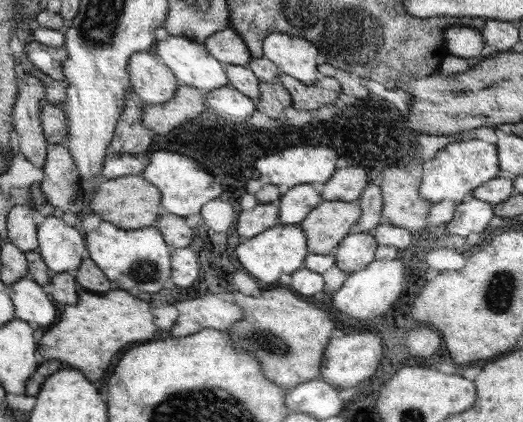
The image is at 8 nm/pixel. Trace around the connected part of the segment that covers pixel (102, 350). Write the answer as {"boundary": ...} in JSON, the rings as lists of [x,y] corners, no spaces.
{"boundary":[[[79,288],[79,297],[79,303],[62,306],[61,319],[57,319],[53,327],[41,331],[39,348],[43,362],[37,367],[36,373],[28,379],[26,395],[37,395],[43,381],[63,367],[61,363],[85,371],[89,379],[97,381],[109,369],[111,359],[119,355],[119,351],[125,349],[129,343],[153,339],[155,324],[151,307],[149,303],[139,301],[139,298],[135,299],[132,293],[129,295],[129,292],[117,288],[115,291],[97,295]]]}

